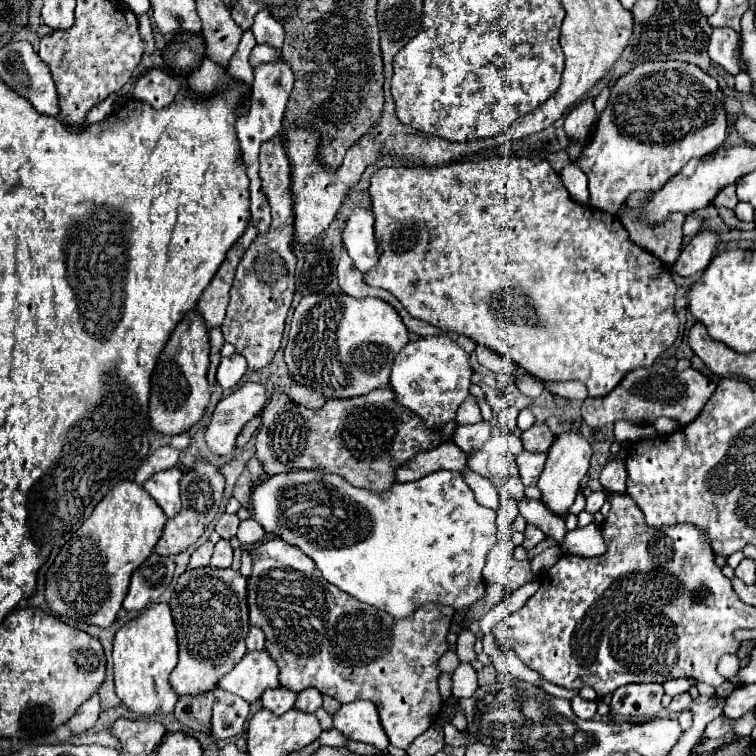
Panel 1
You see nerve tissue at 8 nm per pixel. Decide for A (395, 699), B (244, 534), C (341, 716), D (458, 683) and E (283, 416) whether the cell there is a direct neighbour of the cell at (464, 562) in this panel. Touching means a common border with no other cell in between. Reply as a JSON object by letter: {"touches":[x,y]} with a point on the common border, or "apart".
{"A":{"touches":[351,594]},"B":{"touches":[259,523]},"C":"apart","D":"apart","E":{"touches":[335,474]}}

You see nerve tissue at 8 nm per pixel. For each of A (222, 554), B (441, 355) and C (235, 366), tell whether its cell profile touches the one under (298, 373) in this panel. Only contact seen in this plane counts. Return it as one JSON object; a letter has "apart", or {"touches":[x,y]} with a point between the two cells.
{"A":"apart","B":{"touches":[394,358]},"C":"apart"}

